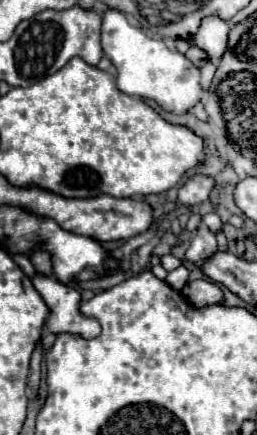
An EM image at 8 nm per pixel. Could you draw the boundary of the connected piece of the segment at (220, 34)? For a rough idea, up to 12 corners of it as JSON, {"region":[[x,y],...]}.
{"region":[[203,20],[193,42],[213,62],[227,50],[227,22]]}

